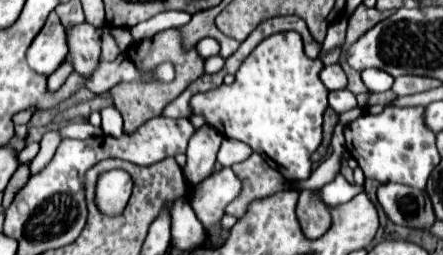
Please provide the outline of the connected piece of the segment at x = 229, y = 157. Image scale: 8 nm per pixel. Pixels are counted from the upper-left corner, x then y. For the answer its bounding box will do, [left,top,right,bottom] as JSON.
[218,139,250,167]

